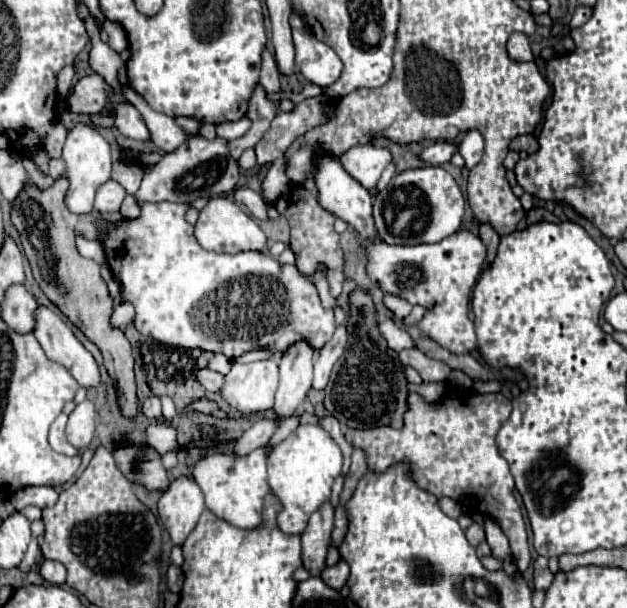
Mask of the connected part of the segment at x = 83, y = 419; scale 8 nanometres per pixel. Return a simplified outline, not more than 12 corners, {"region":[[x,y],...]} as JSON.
{"region":[[84,400],[68,416],[66,438],[88,448],[96,428],[96,410]]}

